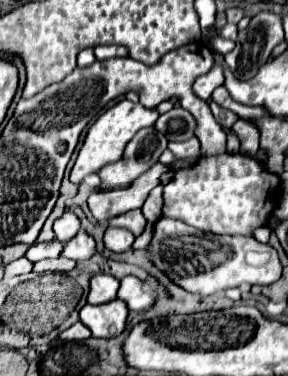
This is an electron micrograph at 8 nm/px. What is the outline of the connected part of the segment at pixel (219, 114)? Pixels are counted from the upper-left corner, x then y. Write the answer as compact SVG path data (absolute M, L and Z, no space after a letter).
M210 100L210 108L212 108L212 114L214 114L214 118L220 122L220 126L222 126L224 130L230 130L230 128L232 128L232 124L238 120L238 116L236 116L236 114L232 114L230 110L224 110L222 106L214 104L212 100Z

